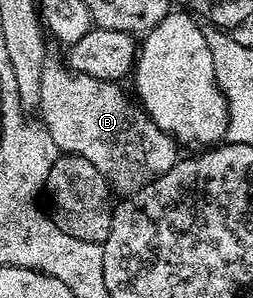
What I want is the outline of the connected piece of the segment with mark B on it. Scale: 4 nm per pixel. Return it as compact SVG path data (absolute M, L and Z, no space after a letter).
M46 60L39 117L48 140L61 153L78 153L101 173L114 194L128 195L171 171L179 159L179 145L121 87L116 81L100 81L86 73L76 73L68 64Z

